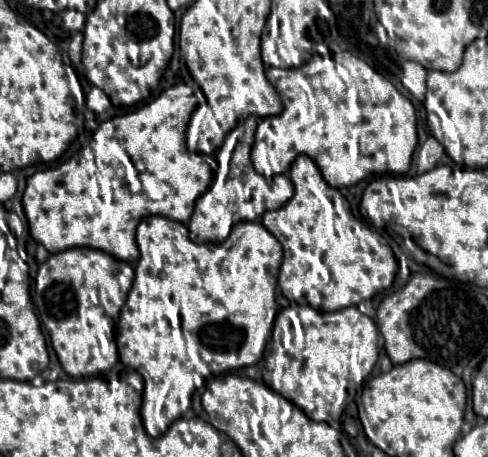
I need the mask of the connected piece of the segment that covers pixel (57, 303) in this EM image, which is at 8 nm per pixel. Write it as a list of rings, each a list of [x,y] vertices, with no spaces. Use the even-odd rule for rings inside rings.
[[[70,248],[52,254],[35,278],[34,306],[50,334],[62,368],[72,378],[90,378],[119,360],[114,327],[134,280],[134,268],[94,248]]]

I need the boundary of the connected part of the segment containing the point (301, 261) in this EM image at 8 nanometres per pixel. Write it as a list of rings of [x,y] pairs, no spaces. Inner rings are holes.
[[[300,154],[300,158],[296,158],[296,162],[290,168],[290,179],[294,186],[292,198],[282,208],[266,212],[262,216],[262,224],[278,238],[278,242],[284,248],[284,260],[278,274],[278,286],[282,294],[289,301],[308,304],[322,312],[332,312],[356,306],[362,300],[368,300],[374,294],[390,288],[398,270],[398,262],[392,248],[379,231],[365,221],[354,218],[347,199],[339,190],[325,182],[314,160],[306,154]]]

